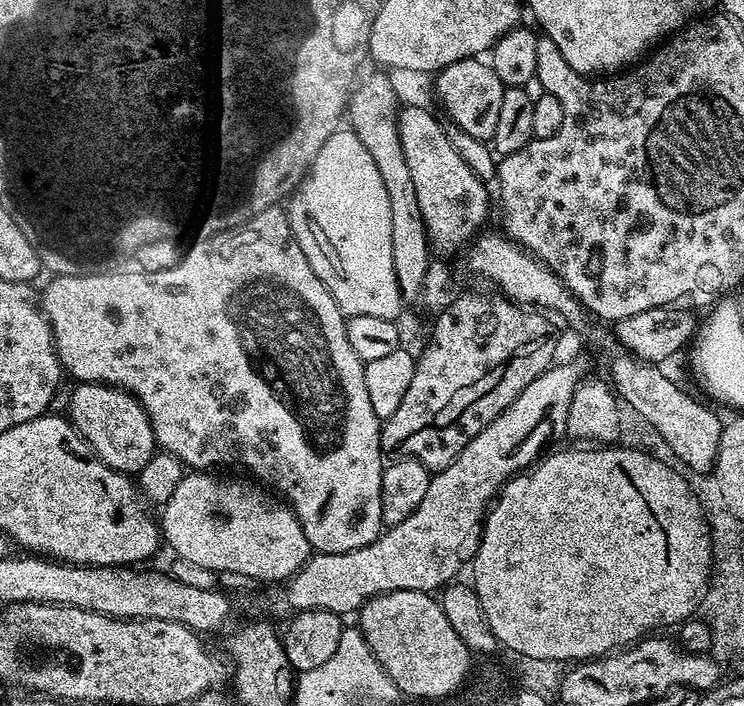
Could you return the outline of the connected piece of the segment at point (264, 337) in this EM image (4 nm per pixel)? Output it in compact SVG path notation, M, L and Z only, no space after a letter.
M280 206L267 208L241 223L238 228L220 230L195 242L197 244L189 252L185 251L174 267L161 272L115 270L99 275L53 275L44 292L42 288L42 307L52 327L61 369L67 375L69 372L73 381L81 384L109 384L111 388L129 392L146 410L157 445L163 451L177 456L185 469L212 470L215 464L241 464L249 468L257 481L279 493L292 509L306 534L309 549L326 554L342 554L374 542L382 531L382 474L386 467L380 447L382 422L370 407L365 362L350 346L346 317L338 302L334 302L330 290L326 290L322 278L318 278L310 262L306 262L306 254L302 254L302 246L298 246L292 233L287 211Z

